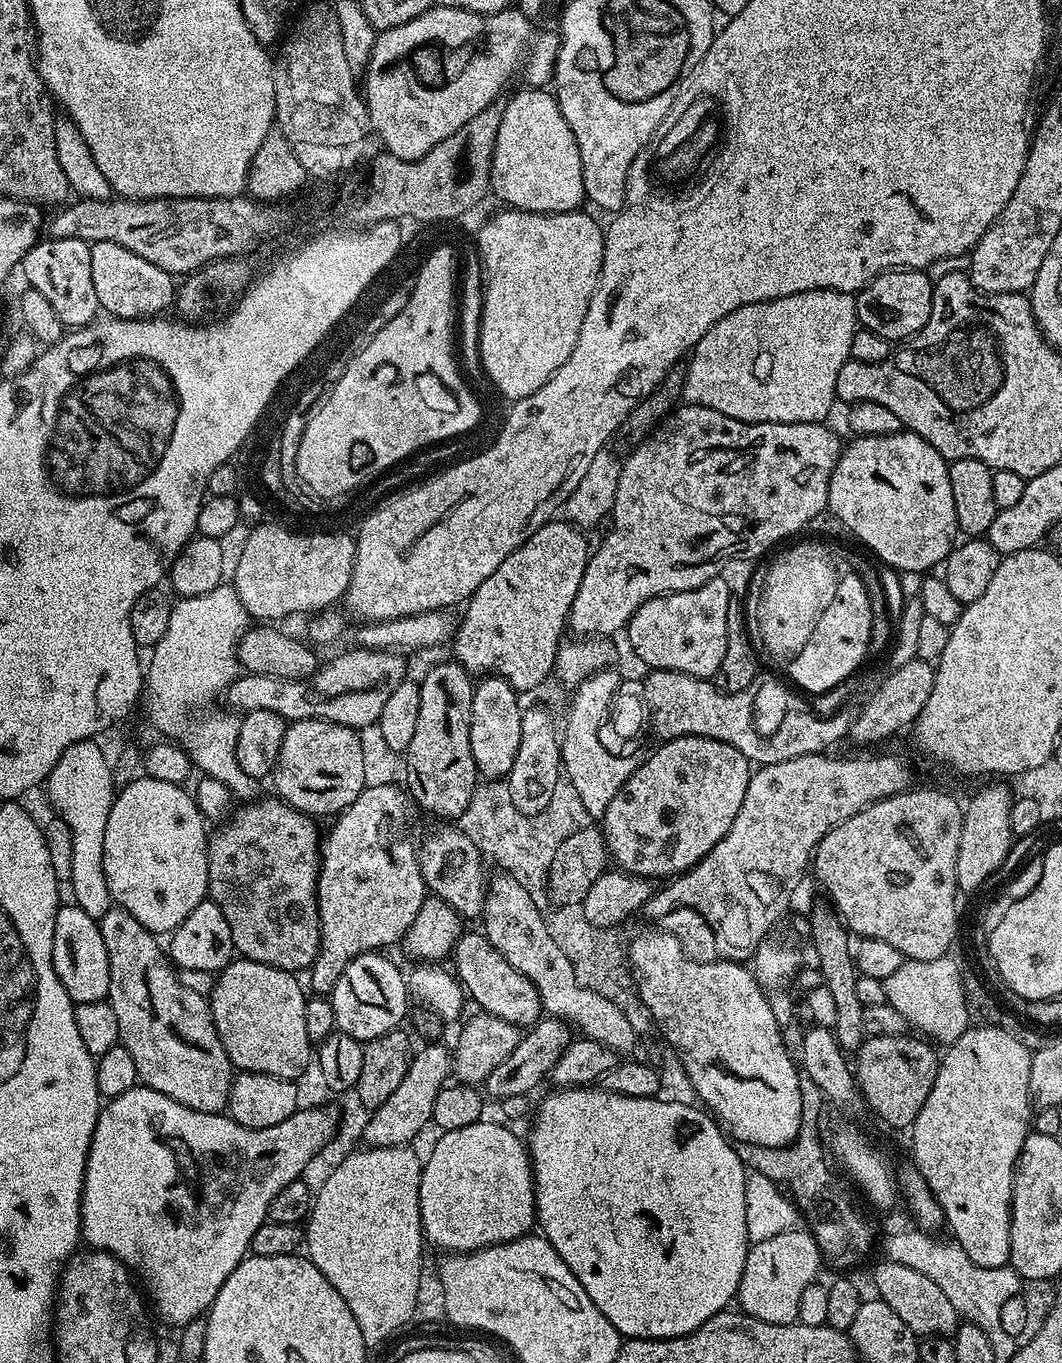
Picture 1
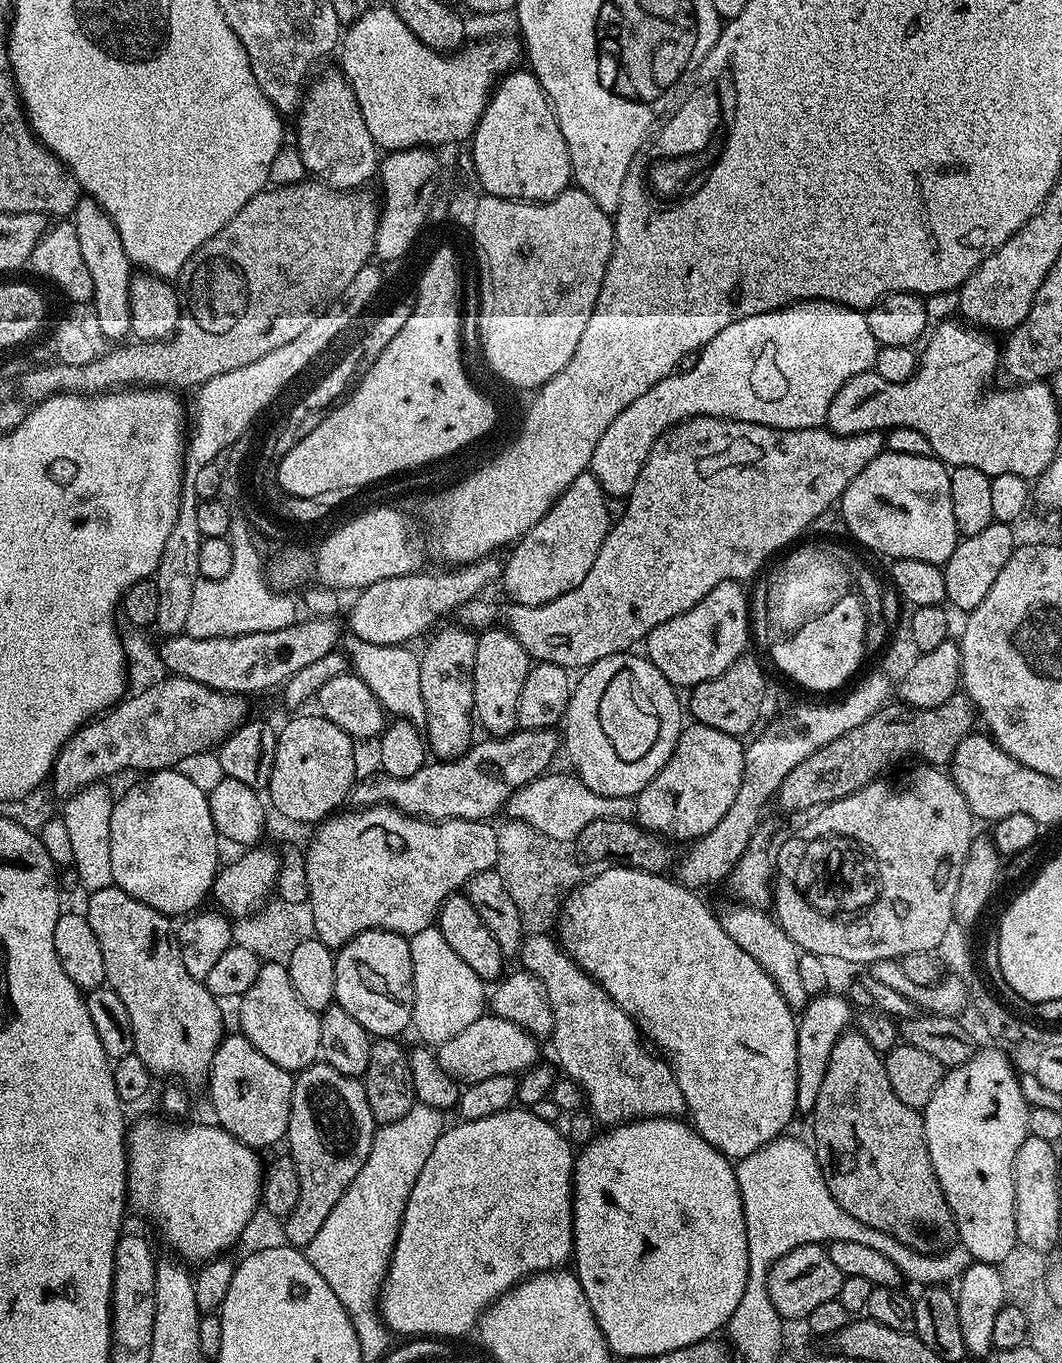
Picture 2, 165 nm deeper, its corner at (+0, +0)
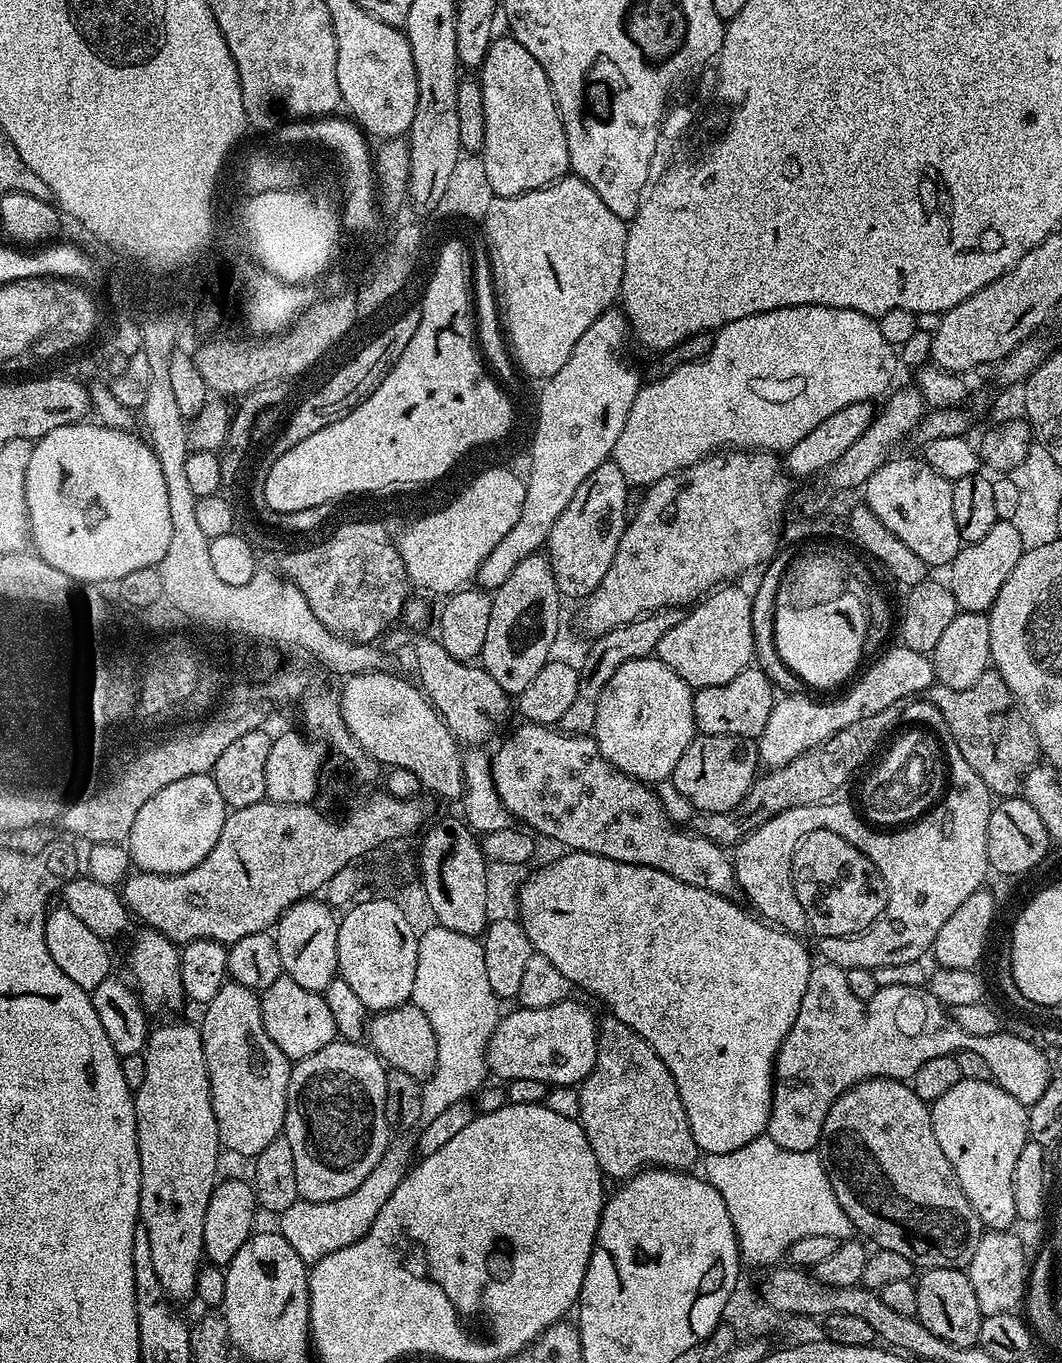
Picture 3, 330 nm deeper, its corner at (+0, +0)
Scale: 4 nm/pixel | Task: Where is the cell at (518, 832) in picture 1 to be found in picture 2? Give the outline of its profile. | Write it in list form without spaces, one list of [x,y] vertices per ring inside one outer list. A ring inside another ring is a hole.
[[[520,820],[505,821],[496,828],[500,851],[498,871],[502,882],[506,882],[506,890],[510,890],[510,898],[514,898],[514,906],[518,906],[518,914],[529,929],[536,930],[554,916],[552,904],[544,896],[563,897],[581,879],[580,868],[567,843],[547,837]]]

